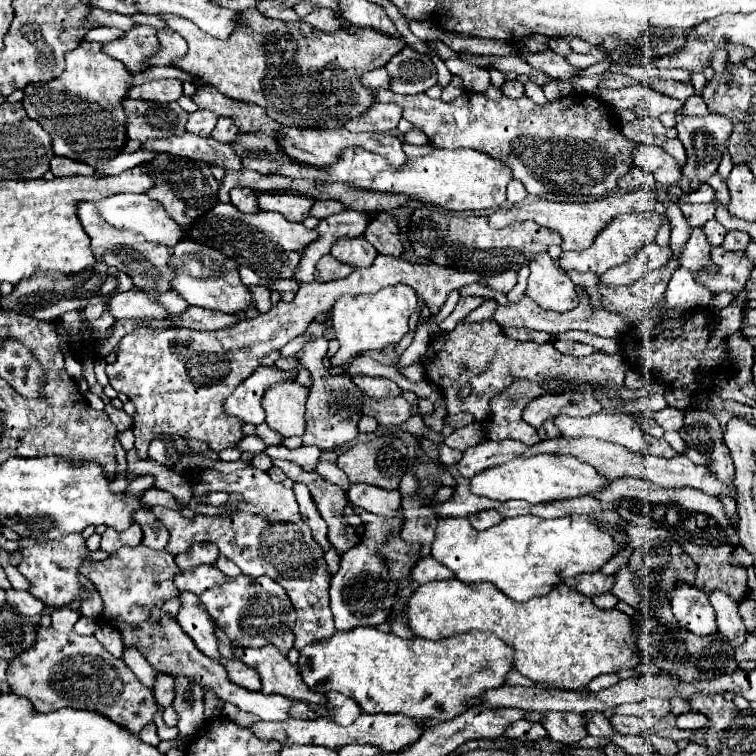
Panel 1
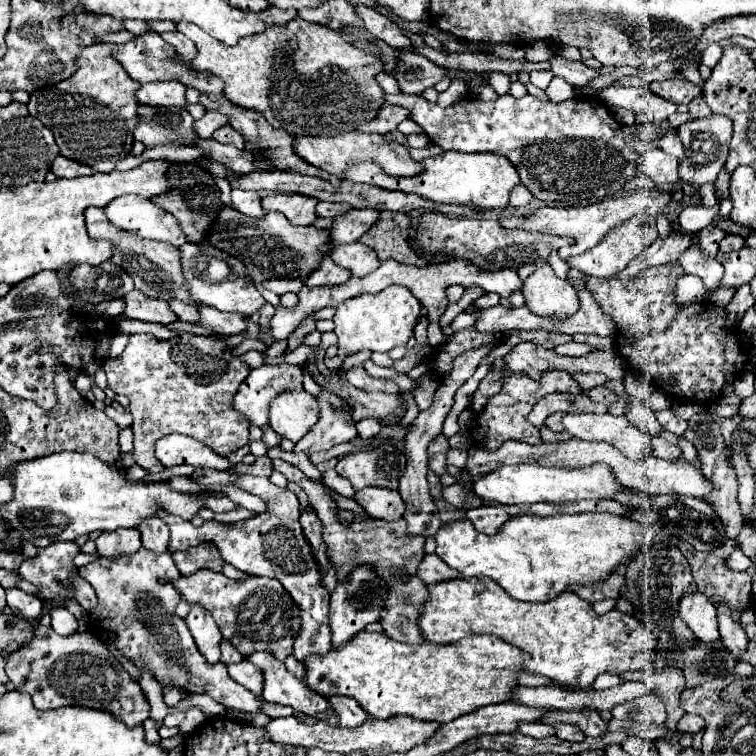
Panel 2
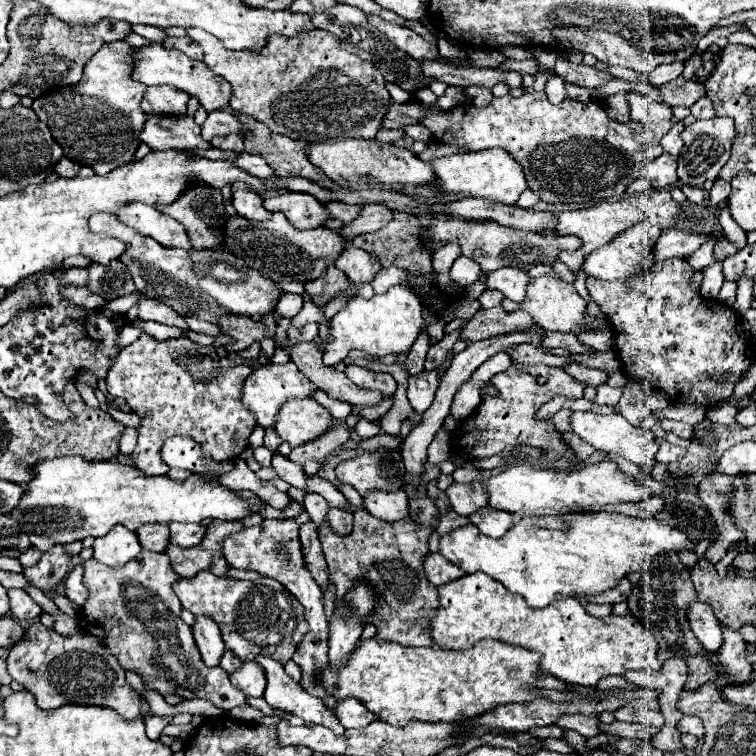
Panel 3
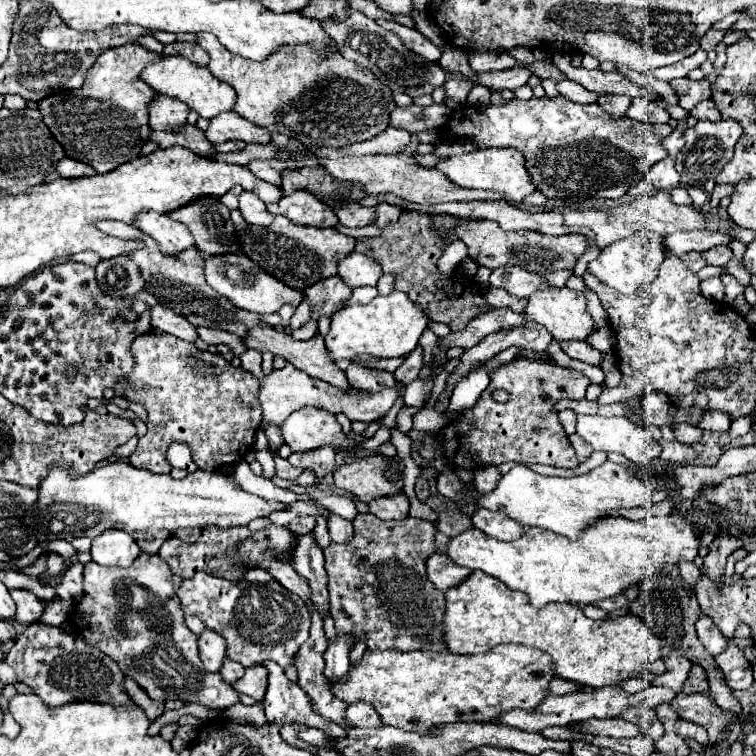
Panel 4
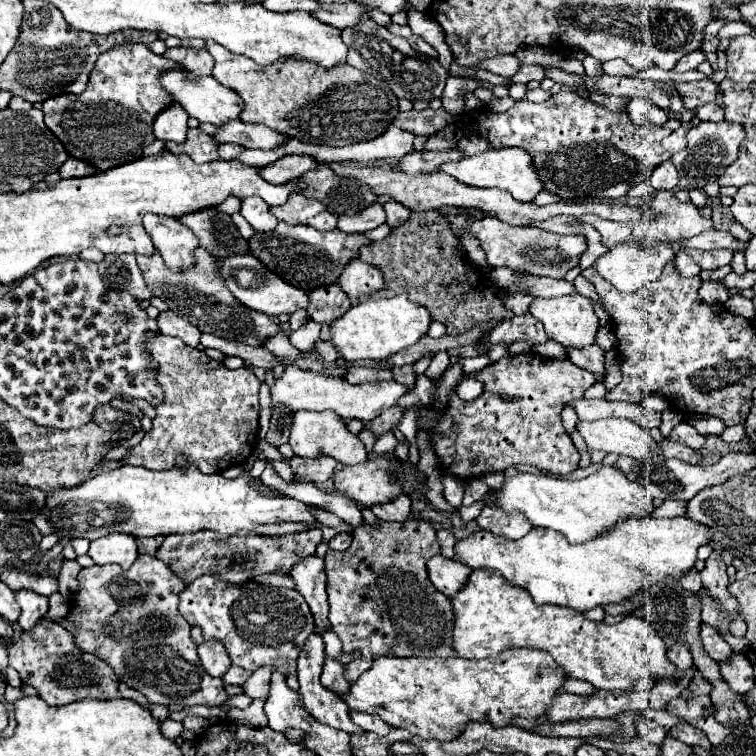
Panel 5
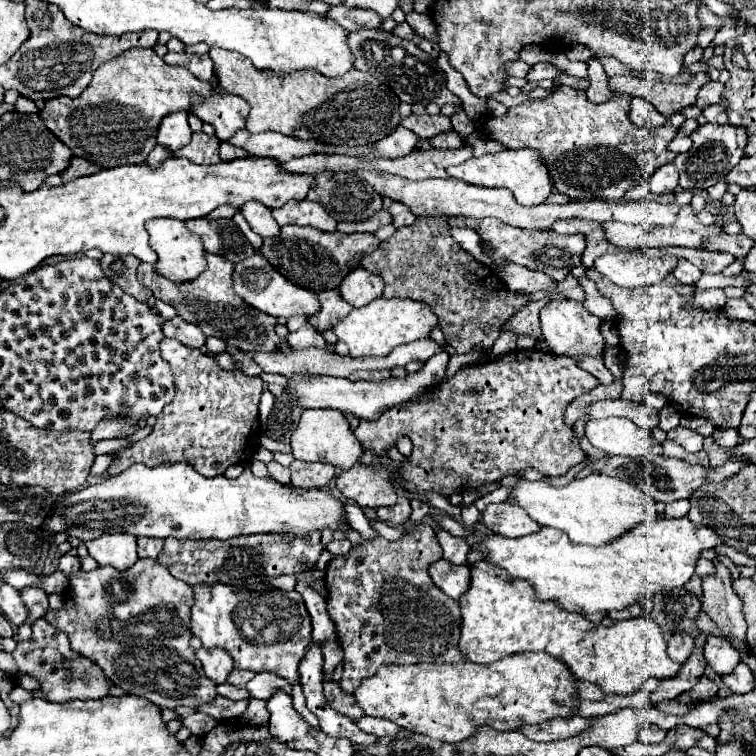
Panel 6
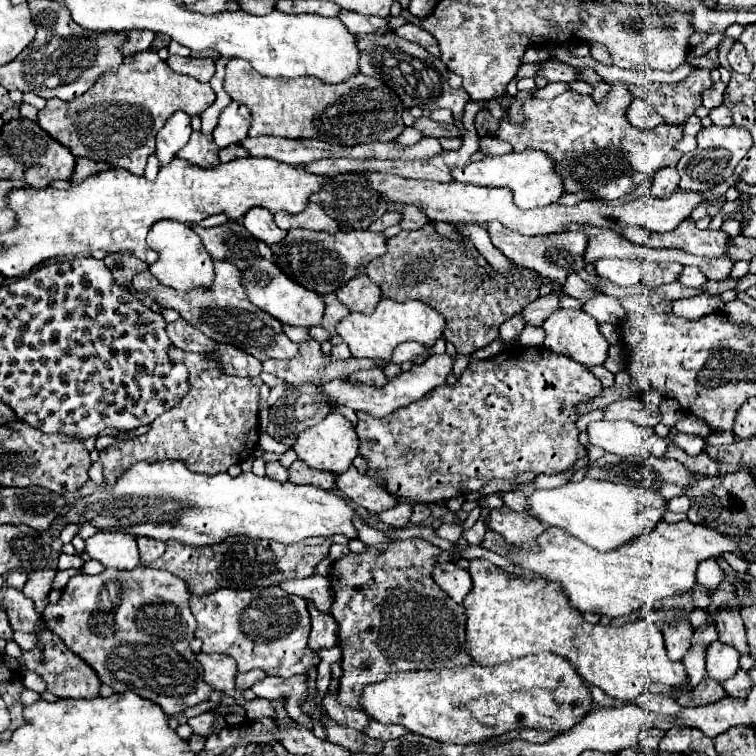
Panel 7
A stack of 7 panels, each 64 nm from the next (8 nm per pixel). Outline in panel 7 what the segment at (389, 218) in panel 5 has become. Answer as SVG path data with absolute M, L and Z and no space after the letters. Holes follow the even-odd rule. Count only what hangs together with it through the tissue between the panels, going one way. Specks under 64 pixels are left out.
M404 206L400 214L402 214L400 226L402 226L404 230L416 230L416 228L422 228L422 226L428 222L428 218L426 218L426 216L422 214L422 210L416 208L416 206Z

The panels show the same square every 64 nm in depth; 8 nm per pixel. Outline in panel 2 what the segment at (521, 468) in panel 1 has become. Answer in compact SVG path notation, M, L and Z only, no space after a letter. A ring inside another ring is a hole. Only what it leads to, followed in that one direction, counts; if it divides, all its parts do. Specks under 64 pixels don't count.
M514 464L514 466L500 466L494 472L488 472L474 480L472 484L474 494L484 500L500 502L500 504L536 504L536 502L576 502L582 498L610 498L622 486L614 480L610 468L606 464L592 464L580 468L566 468L566 466L542 466L542 464Z

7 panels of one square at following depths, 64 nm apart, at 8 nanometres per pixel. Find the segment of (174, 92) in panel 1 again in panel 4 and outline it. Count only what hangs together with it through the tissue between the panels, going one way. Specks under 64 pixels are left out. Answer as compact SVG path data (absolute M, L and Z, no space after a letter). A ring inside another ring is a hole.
M156 92L154 98L148 102L148 116L152 128L156 130L180 130L186 122L188 106L174 96Z

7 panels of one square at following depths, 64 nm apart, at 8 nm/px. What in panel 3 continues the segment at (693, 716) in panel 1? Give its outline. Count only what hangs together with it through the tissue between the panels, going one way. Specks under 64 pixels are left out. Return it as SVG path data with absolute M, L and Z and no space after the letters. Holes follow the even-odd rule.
M684 716L684 718L676 724L676 728L678 728L678 732L682 732L682 734L686 732L686 734L692 734L692 736L696 736L696 738L704 736L702 720L696 718L696 716Z

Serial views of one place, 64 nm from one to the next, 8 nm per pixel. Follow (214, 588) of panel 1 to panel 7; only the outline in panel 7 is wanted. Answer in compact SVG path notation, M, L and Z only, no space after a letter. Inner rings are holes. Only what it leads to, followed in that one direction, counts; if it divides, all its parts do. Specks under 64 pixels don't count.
M278 586L260 588L258 592L218 588L216 592L208 592L204 596L192 596L190 610L198 622L194 636L202 640L202 652L222 652L222 654L232 656L238 664L238 672L248 672L252 668L260 668L270 676L292 678L292 676L304 674L306 668L316 666L320 662L316 652L312 652L308 648L310 614L306 608L306 600L300 596L288 594Z

